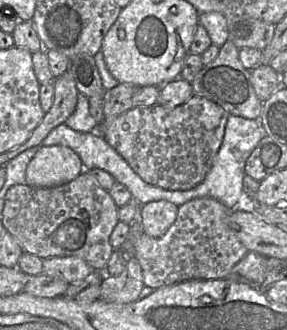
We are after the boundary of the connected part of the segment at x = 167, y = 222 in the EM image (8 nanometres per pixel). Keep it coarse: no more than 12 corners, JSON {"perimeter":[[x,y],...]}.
{"perimeter":[[166,200],[141,206],[142,227],[163,236],[176,220],[178,206]]}

